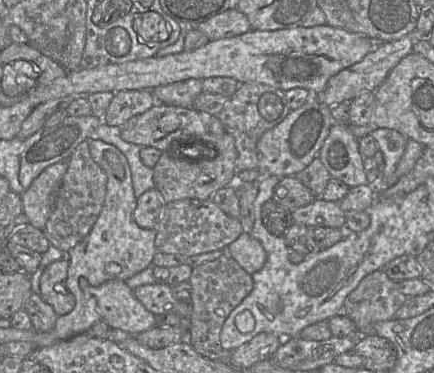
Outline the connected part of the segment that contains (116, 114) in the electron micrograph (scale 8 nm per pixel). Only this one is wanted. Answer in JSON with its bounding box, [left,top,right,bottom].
[102,90,156,127]

